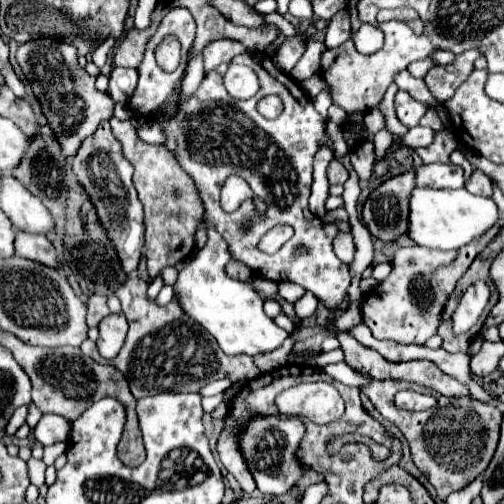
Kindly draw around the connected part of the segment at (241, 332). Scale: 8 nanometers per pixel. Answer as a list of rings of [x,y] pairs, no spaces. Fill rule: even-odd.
[[[210,228],[208,238],[210,240],[200,250],[200,254],[186,260],[186,266],[178,272],[178,280],[174,284],[174,298],[192,320],[196,320],[216,338],[218,346],[226,354],[244,352],[248,356],[256,356],[260,352],[270,352],[278,348],[288,338],[288,332],[278,328],[274,320],[264,314],[264,302],[252,286],[226,276],[224,268],[230,262],[230,250],[222,236]]]

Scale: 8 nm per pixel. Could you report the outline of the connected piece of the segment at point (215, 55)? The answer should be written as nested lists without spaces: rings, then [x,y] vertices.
[[[228,38],[210,42],[204,48],[204,66],[206,66],[206,72],[214,70],[222,62],[231,62],[234,56],[246,51],[247,49],[240,42]]]

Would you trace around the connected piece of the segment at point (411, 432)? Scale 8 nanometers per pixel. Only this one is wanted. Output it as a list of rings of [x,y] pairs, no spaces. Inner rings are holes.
[[[362,374],[370,380],[368,386],[362,386],[360,392],[370,398],[370,402],[376,404],[378,412],[388,418],[392,424],[396,424],[404,438],[410,444],[412,460],[416,468],[428,476],[430,484],[436,488],[438,496],[444,500],[450,492],[462,490],[472,480],[476,480],[490,464],[496,444],[498,444],[498,432],[500,432],[500,420],[502,412],[492,406],[484,404],[480,400],[474,400],[470,396],[456,396],[448,398],[440,392],[434,392],[438,404],[434,410],[424,412],[406,412],[396,408],[394,394],[404,388],[404,382],[400,380],[374,380],[372,376]]]

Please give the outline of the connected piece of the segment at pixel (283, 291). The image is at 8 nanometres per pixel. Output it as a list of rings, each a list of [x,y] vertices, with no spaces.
[[[280,282],[280,284],[278,284],[278,292],[280,292],[280,296],[282,296],[284,300],[296,302],[306,290],[304,290],[302,286],[294,284],[294,282]]]

